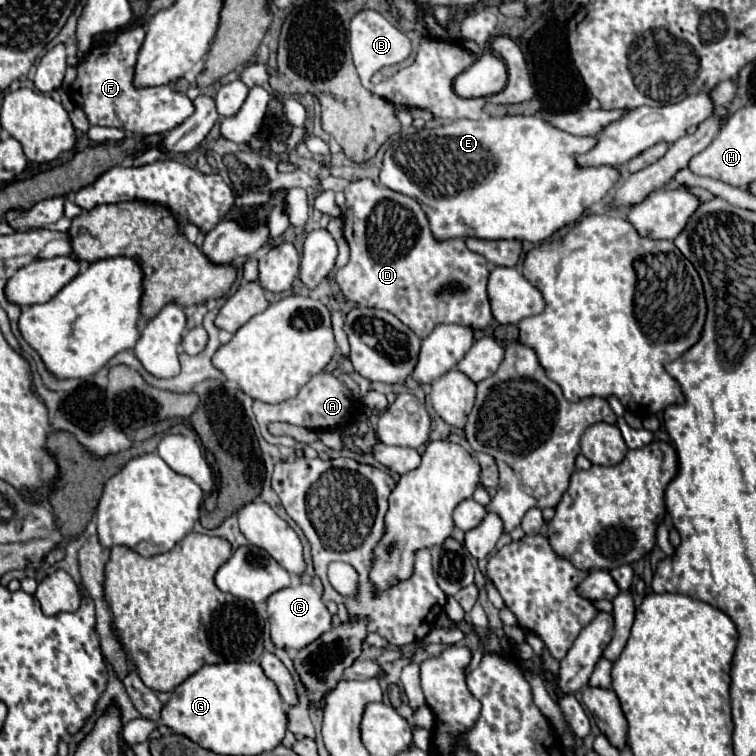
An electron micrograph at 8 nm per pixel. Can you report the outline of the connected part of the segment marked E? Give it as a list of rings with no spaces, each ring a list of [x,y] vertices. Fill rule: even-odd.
[[[502,116],[486,120],[454,120],[432,130],[394,140],[384,154],[380,184],[412,196],[424,208],[430,230],[436,240],[450,238],[486,238],[486,240],[526,240],[538,244],[556,230],[576,222],[592,204],[602,202],[612,184],[620,178],[616,168],[580,168],[576,156],[588,152],[596,144],[594,138],[580,138],[562,132],[536,116]]]

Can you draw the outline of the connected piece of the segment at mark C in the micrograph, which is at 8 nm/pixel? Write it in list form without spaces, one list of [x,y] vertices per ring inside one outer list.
[[[296,584],[274,592],[268,600],[268,622],[270,622],[270,636],[276,648],[284,650],[300,650],[320,638],[324,632],[332,628],[332,616],[322,602],[320,594],[310,584]]]

